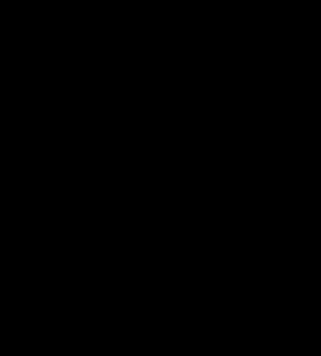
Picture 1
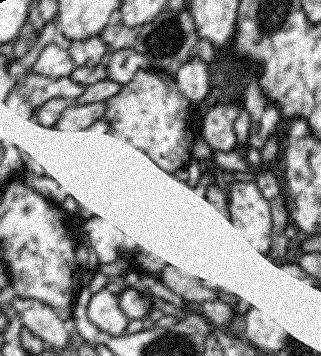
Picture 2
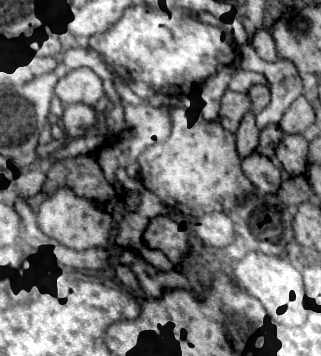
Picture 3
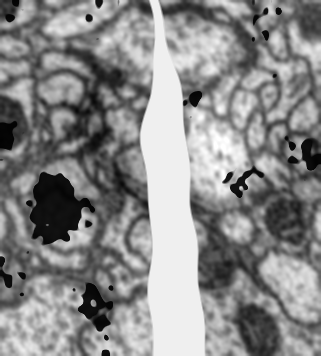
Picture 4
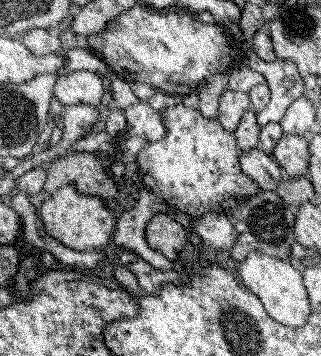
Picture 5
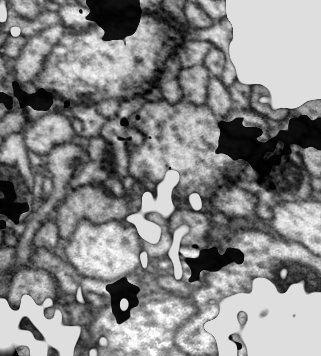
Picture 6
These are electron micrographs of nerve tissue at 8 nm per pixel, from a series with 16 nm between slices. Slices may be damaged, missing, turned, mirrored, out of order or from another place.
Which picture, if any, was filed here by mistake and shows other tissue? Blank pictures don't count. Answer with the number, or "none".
none

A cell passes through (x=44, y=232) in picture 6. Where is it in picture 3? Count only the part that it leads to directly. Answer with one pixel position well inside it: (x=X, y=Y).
(x=31, y=182)

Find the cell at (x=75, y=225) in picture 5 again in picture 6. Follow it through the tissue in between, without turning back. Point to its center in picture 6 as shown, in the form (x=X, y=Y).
(x=111, y=252)

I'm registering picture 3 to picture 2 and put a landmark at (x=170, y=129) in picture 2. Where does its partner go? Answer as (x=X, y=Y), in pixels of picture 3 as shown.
(x=180, y=181)

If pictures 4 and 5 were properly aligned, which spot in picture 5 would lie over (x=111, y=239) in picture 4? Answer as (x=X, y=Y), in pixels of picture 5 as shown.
(x=127, y=237)

